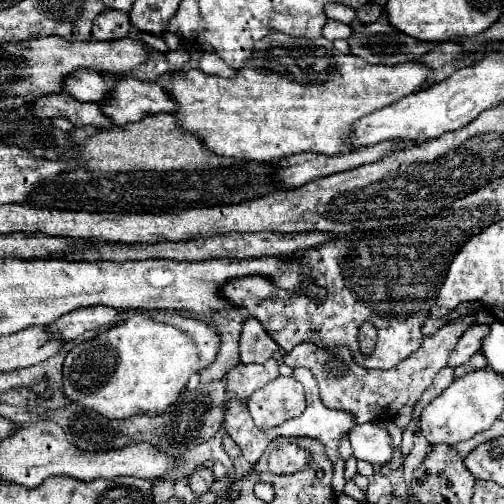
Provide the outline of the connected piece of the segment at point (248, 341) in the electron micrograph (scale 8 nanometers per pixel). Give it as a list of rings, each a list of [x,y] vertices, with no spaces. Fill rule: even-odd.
[[[246,319],[244,331],[240,337],[240,361],[242,363],[266,363],[274,351],[276,343],[264,331],[256,319]]]

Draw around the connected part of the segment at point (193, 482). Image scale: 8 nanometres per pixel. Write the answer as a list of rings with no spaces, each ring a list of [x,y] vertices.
[[[204,465],[196,467],[196,471],[190,475],[190,487],[192,487],[192,491],[194,491],[196,495],[206,493],[206,491],[210,489],[212,481],[214,481],[214,475],[212,475],[212,471],[210,471],[208,467],[204,467]]]

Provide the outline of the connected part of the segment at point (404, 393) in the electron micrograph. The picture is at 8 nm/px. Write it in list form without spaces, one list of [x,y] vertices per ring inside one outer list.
[[[462,317],[446,327],[442,327],[434,337],[426,337],[418,351],[414,351],[406,361],[398,363],[396,367],[382,371],[382,369],[364,369],[356,363],[352,363],[352,355],[346,347],[332,347],[332,351],[324,351],[324,347],[312,347],[312,343],[300,343],[300,347],[294,347],[284,355],[284,363],[288,367],[306,367],[314,373],[320,395],[324,405],[338,411],[348,411],[354,415],[354,421],[358,425],[368,421],[382,421],[396,417],[398,409],[404,405],[414,407],[416,401],[422,397],[422,393],[432,385],[436,373],[446,367],[448,355],[454,351],[458,339],[462,333],[472,325],[474,317]]]

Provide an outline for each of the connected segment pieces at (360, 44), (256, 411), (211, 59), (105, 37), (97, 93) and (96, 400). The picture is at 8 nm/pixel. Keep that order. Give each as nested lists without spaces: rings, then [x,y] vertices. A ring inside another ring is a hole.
[[[386,17],[364,25],[362,31],[354,31],[348,39],[348,45],[352,55],[362,57],[366,63],[372,65],[398,65],[414,61],[438,47],[438,43],[418,41],[396,31],[386,21]]]
[[[279,376],[278,379],[270,381],[266,387],[258,389],[250,399],[248,399],[248,409],[254,419],[254,423],[260,429],[272,429],[292,417],[298,417],[306,407],[305,392],[303,386],[293,376]]]
[[[205,53],[202,56],[201,70],[206,74],[215,74],[228,79],[236,77],[236,70],[228,66],[216,54]]]
[[[106,9],[96,17],[96,23],[92,25],[92,37],[96,41],[114,41],[124,39],[132,31],[132,23],[128,19],[128,13]]]
[[[76,69],[64,79],[64,91],[76,101],[98,103],[108,95],[106,79],[94,69]]]
[[[134,313],[134,315],[130,315],[126,321],[122,321],[120,325],[114,325],[114,327],[110,327],[108,331],[96,335],[94,339],[76,345],[76,347],[70,351],[70,355],[66,357],[66,361],[64,361],[64,393],[66,393],[66,397],[68,397],[70,401],[76,401],[76,403],[80,403],[80,405],[84,405],[84,407],[90,407],[90,409],[102,413],[102,415],[108,417],[108,419],[128,419],[128,417],[132,417],[132,415],[160,415],[160,413],[164,413],[166,407],[170,407],[172,403],[176,403],[176,399],[180,397],[180,393],[184,391],[184,387],[186,387],[186,383],[188,383],[188,377],[190,377],[192,373],[198,373],[198,371],[206,369],[210,363],[214,363],[216,353],[218,353],[218,349],[220,349],[220,335],[218,335],[216,327],[212,327],[212,325],[200,321],[200,319],[194,319],[194,317],[182,317],[182,315],[172,315],[172,317],[176,317],[176,327],[158,321],[158,319],[150,317],[148,313]]]

